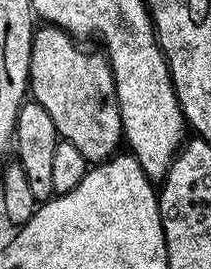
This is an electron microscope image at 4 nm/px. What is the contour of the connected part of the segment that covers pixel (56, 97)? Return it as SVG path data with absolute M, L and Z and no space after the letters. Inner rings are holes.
M45 25L34 30L29 90L32 102L43 105L51 121L55 121L58 136L75 145L90 165L96 165L112 159L118 154L117 146L122 146L121 110L109 60L100 50L84 51L81 47L58 27Z

